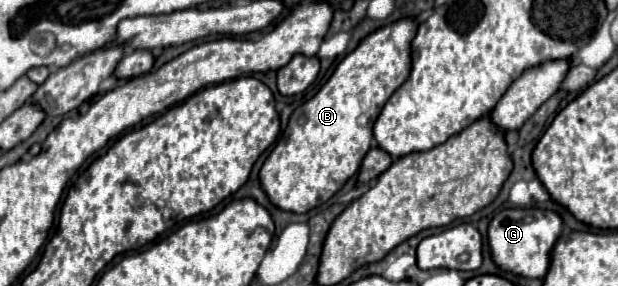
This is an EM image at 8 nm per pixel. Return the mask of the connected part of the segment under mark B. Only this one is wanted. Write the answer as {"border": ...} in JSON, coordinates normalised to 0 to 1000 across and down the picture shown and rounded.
{"border":[[[649,66],[594,122],[539,248],[516,325],[481,374],[445,521],[429,556],[419,633],[435,703],[455,738],[497,745],[536,696],[571,619],[604,486],[604,430],[626,346],[665,248],[665,143],[675,87]]]}

